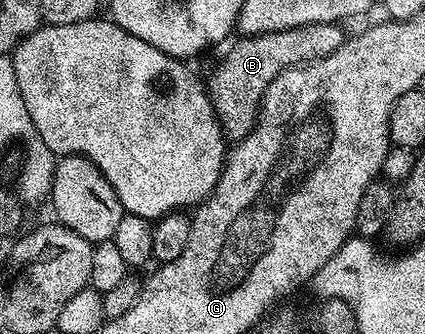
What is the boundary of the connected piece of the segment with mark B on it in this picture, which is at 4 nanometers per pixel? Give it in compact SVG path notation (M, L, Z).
M339 23L308 24L282 30L280 33L237 39L237 44L225 54L224 61L217 66L216 73L212 76L212 84L210 83L212 105L220 117L225 137L232 142L245 140L256 129L256 121L260 119L260 105L264 102L264 95L270 82L274 82L274 78L278 78L278 74L282 74L287 68L298 68L302 64L311 64L314 60L321 60L334 54L334 50L341 48L346 39L346 33L342 29L344 28Z

